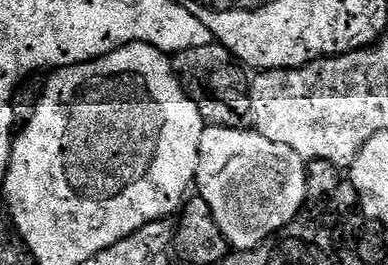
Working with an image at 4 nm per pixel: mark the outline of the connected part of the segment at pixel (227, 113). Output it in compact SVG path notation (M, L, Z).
M214 41L207 45L192 47L186 51L176 52L172 56L173 72L177 75L177 80L181 82L182 89L191 97L191 101L199 109L199 113L205 119L206 124L214 127L240 127L244 128L250 122L249 117L249 84L250 80L245 79L246 68L239 60L222 47L220 43Z

